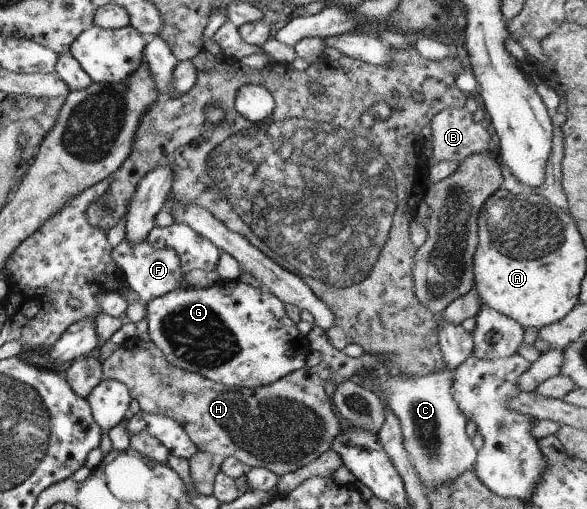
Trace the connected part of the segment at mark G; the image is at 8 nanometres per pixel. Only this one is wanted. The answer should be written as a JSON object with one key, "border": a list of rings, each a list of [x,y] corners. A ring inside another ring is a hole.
{"border":[[[240,280],[234,281],[216,281],[210,287],[204,287],[200,289],[193,289],[183,285],[182,288],[174,288],[168,293],[161,295],[160,297],[151,299],[146,303],[146,323],[147,332],[150,341],[156,345],[156,347],[164,354],[165,360],[176,366],[177,368],[186,370],[187,372],[194,372],[200,374],[202,377],[208,378],[214,383],[221,383],[227,388],[235,387],[247,387],[254,389],[255,387],[265,386],[280,378],[283,378],[288,373],[299,370],[301,367],[305,366],[306,356],[311,352],[310,343],[308,340],[296,330],[295,323],[292,322],[286,314],[284,314],[284,304],[277,298],[274,297],[268,290],[260,287],[254,288],[249,284],[240,282]]]}

